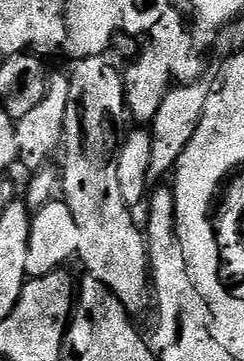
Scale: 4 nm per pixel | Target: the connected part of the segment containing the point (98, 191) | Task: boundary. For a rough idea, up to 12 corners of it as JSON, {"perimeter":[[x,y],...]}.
{"perimeter":[[74,64],[61,195],[81,260],[128,313],[149,307],[144,232],[121,193],[123,71]]}

